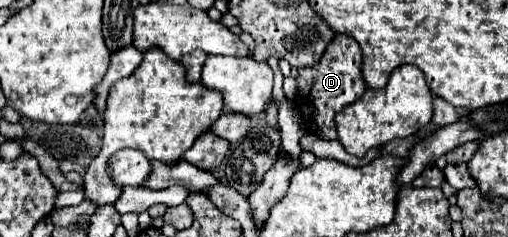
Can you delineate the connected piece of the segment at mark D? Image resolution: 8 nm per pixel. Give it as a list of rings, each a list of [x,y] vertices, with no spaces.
[[[335,35],[335,39],[329,43],[327,53],[323,55],[321,63],[317,67],[299,69],[299,89],[311,89],[311,133],[323,139],[337,139],[335,131],[335,115],[355,99],[359,99],[367,85],[363,79],[363,55],[357,45],[357,41],[349,35]]]

